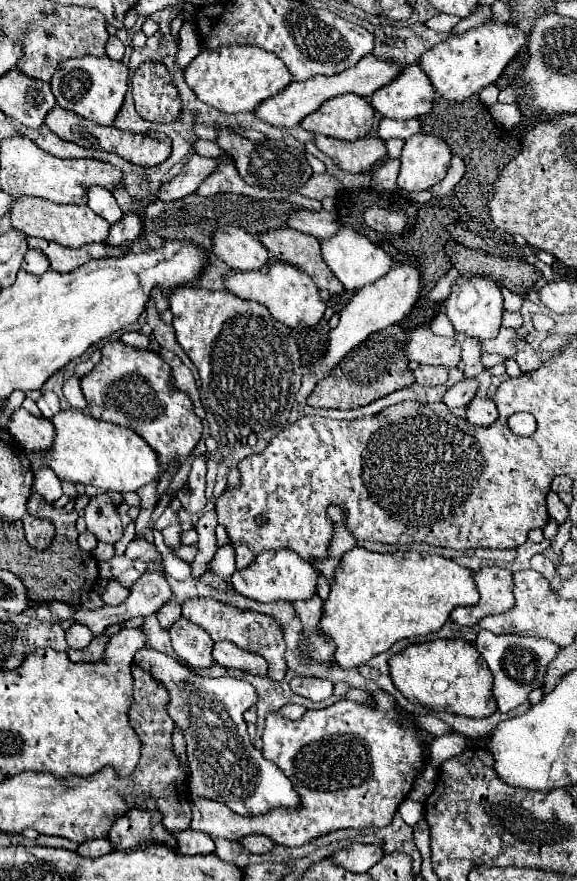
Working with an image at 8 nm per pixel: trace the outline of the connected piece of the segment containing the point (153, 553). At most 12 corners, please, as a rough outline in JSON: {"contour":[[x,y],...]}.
{"contour":[[134,539],[126,557],[162,565],[162,555],[154,543]]}

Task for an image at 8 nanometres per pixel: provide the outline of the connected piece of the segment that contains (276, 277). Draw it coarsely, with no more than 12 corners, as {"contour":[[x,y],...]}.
{"contour":[[294,265],[232,271],[226,289],[270,309],[286,327],[314,327],[326,311]]}

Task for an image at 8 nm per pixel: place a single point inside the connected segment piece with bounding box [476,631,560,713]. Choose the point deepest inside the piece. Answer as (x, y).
(518, 663)

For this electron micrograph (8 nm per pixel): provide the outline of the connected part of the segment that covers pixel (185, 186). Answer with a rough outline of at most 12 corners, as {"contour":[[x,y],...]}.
{"contour":[[192,155],[182,173],[158,189],[160,201],[194,193],[216,161]]}

